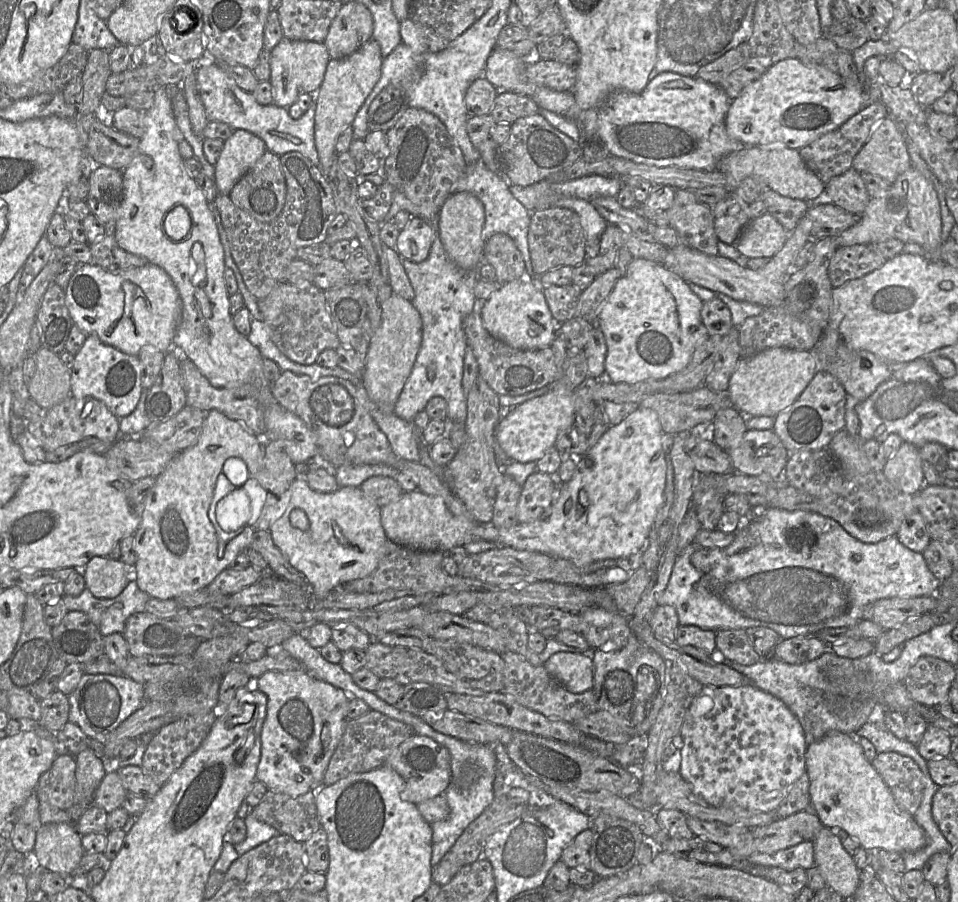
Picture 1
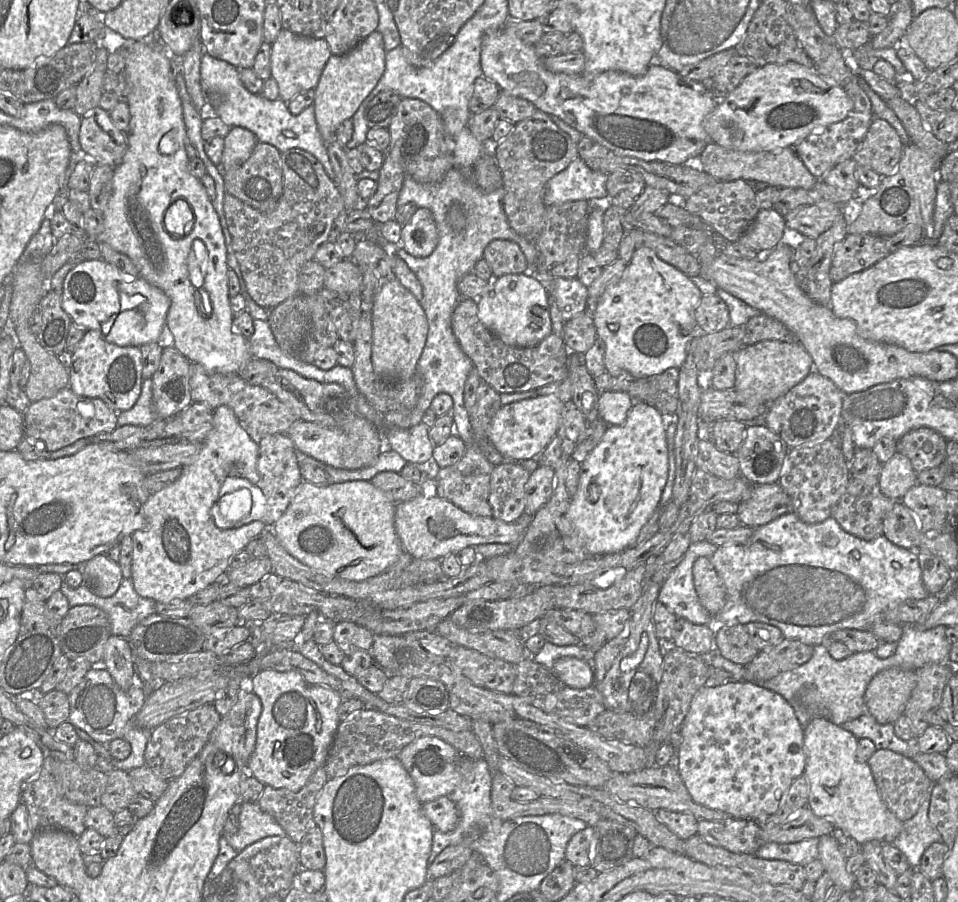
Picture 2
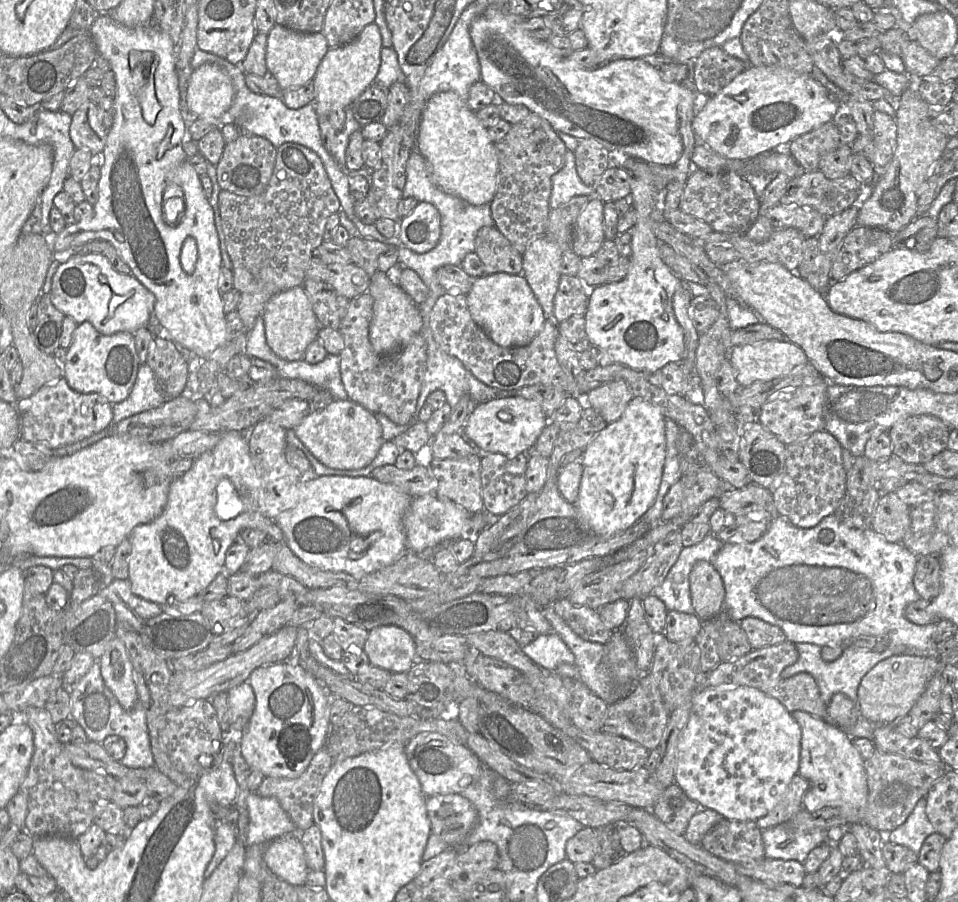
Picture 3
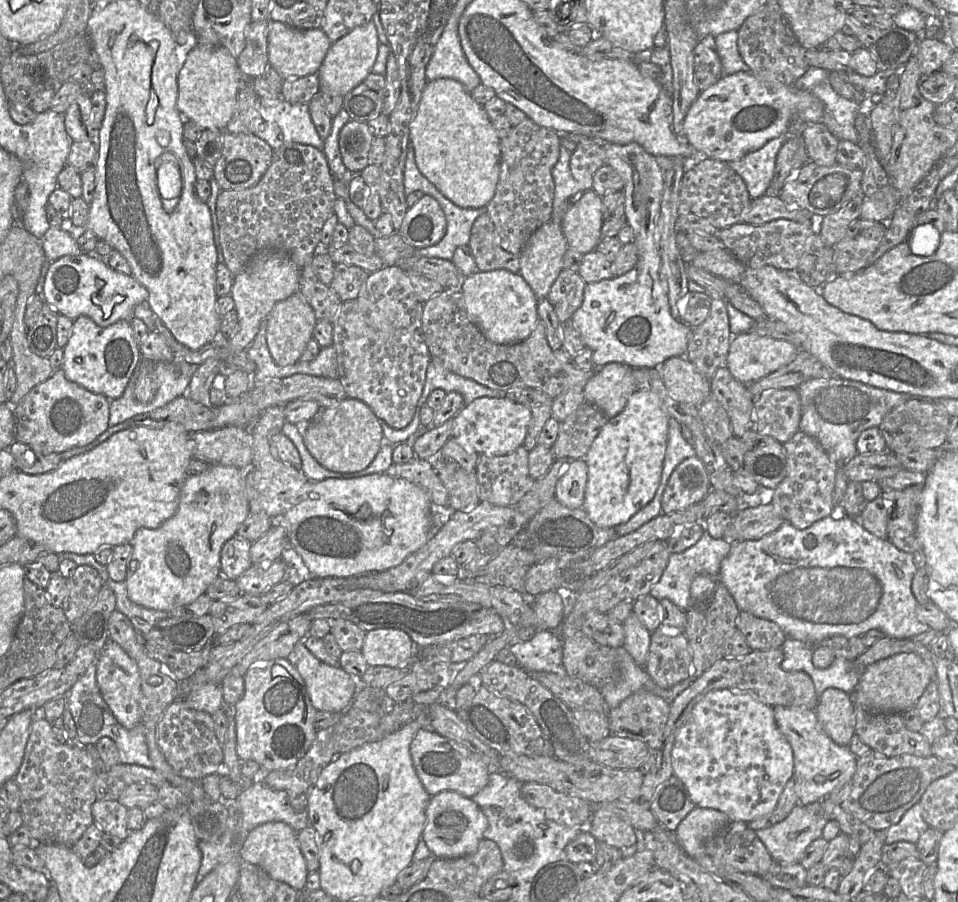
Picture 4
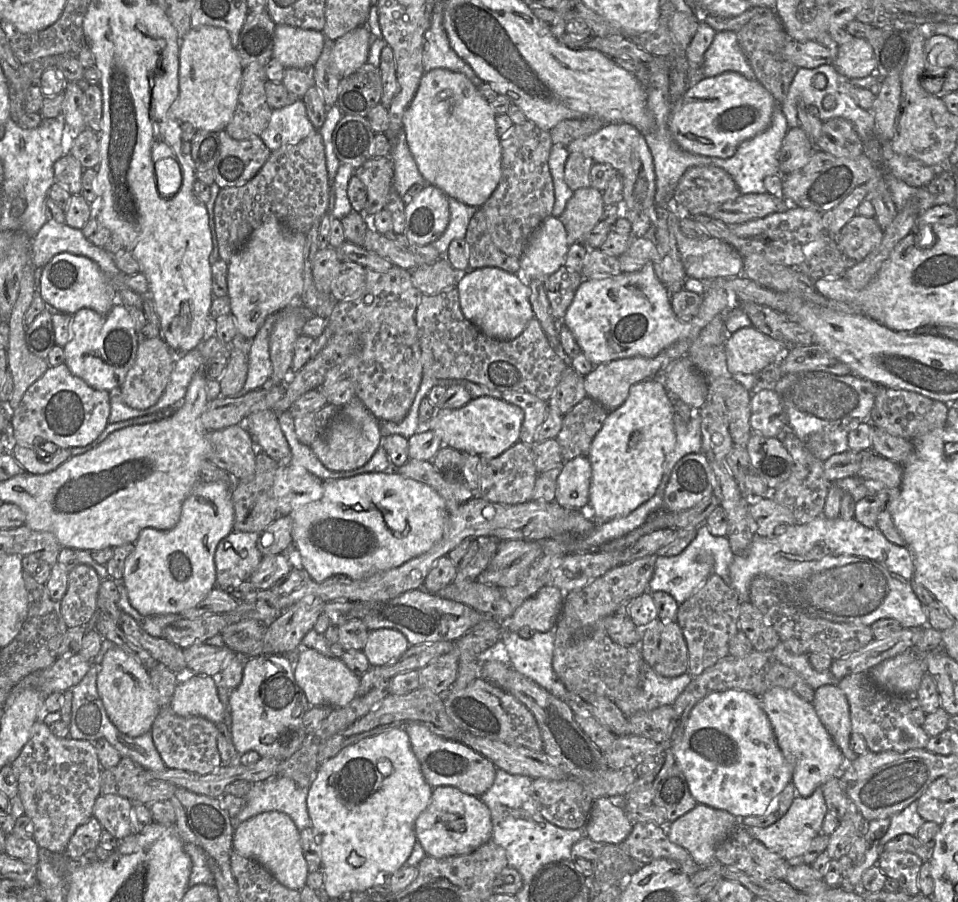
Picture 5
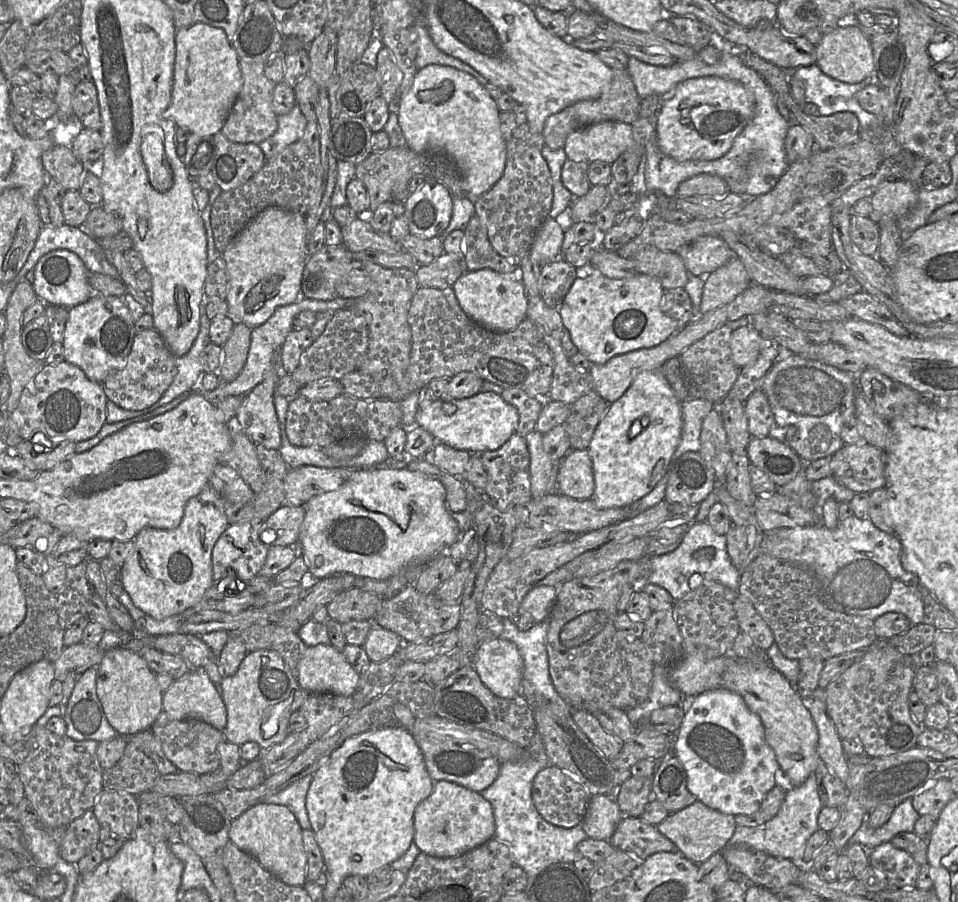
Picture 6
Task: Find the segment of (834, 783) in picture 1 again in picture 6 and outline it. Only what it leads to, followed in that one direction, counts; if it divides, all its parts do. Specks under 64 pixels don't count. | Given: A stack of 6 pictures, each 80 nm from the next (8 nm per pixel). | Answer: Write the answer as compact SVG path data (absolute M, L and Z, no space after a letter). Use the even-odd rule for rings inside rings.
M702 652L685 653L681 659L670 666L669 681L684 697L695 697L714 689L727 689L739 694L749 710L757 714L764 727L766 742L775 752L776 760L787 780L793 786L799 786L814 773L819 761L817 754L818 731L813 718L797 689L769 662L741 659L732 653L725 656L707 658Z

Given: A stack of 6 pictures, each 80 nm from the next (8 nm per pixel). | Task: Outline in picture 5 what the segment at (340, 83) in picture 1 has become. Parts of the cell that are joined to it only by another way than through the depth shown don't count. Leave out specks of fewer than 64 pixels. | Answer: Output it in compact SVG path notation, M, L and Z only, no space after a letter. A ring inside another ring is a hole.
M367 26L358 27L337 39L332 48L332 62L338 74L346 77L367 62L373 35Z

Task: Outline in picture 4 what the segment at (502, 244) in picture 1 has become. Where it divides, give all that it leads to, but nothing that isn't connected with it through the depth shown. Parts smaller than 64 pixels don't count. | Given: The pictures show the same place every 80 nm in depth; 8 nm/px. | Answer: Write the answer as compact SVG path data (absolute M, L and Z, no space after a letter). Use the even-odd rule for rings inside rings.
M481 214L473 223L468 247L479 271L508 270L519 274L519 257L501 247L499 236L488 214Z

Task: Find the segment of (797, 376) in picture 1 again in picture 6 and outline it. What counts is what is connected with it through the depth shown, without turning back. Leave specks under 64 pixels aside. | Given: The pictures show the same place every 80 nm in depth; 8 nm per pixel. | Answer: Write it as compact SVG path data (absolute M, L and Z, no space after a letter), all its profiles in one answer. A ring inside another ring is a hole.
M750 325L732 331L730 349L739 368L756 359L761 349L761 341L760 334Z

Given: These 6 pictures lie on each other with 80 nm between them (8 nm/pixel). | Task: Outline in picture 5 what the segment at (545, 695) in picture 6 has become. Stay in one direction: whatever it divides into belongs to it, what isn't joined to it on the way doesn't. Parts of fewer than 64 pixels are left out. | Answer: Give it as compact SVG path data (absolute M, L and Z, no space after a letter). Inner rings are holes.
M554 629L548 632L535 631L528 639L521 638L517 632L503 630L497 658L485 660L510 664L517 672L563 700L567 689L552 667L554 641Z

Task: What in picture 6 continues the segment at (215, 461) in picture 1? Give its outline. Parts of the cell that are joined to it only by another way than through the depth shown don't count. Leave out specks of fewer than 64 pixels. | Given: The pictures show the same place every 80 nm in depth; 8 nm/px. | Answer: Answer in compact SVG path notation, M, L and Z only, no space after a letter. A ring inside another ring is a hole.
M208 485L198 495L189 499L177 528L171 530L143 528L136 535L134 549L125 560L120 572L123 588L133 604L157 620L180 614L197 604L213 585L212 550L228 526L227 517L222 511L222 498L211 485Z

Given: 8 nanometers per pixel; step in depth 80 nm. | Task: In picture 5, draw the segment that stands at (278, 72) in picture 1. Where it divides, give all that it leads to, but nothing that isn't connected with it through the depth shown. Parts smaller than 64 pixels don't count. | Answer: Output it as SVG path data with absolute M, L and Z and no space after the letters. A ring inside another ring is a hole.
M276 25L273 58L284 68L313 67L321 55L325 40L322 31Z

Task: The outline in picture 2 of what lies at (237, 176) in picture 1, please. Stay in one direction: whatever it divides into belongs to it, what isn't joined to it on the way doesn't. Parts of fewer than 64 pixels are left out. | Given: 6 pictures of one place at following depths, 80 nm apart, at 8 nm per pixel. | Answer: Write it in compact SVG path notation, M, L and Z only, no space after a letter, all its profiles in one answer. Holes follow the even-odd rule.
M234 126L224 137L224 150L220 169L224 172L235 170L241 166L251 155L258 143L256 136L249 130Z

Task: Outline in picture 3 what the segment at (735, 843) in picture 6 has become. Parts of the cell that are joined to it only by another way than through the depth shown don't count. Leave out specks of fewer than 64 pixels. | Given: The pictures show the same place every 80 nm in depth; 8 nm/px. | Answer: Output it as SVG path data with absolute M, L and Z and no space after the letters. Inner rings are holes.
M788 821L762 830L761 836L766 858L796 860L802 864L812 849L828 841L825 830L796 834Z

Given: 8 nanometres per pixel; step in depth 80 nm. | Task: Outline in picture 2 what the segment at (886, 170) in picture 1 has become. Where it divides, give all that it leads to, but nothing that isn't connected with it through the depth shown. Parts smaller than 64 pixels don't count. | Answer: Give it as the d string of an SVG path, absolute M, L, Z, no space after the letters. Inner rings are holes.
M874 117L852 158L857 165L868 167L882 177L889 176L897 170L903 147L893 126L882 118Z

